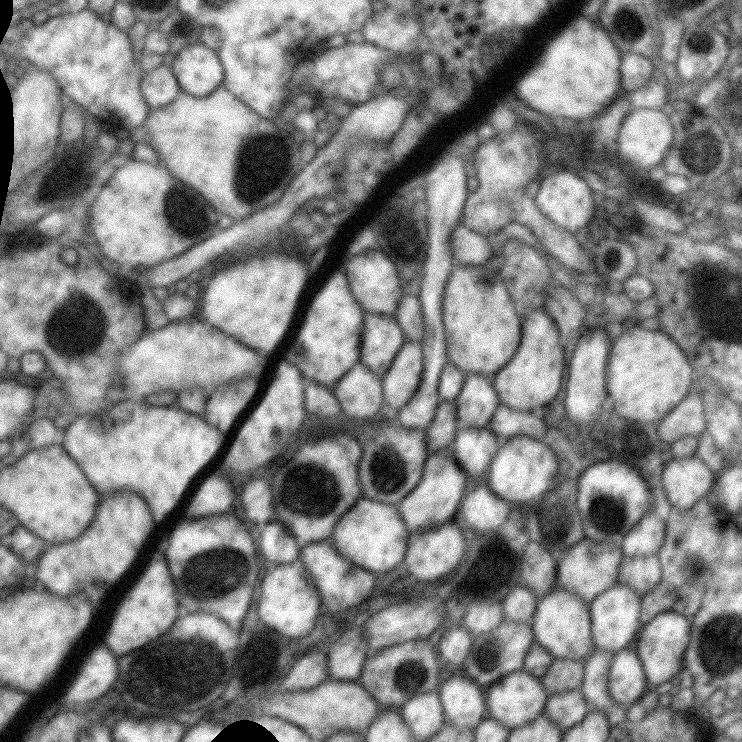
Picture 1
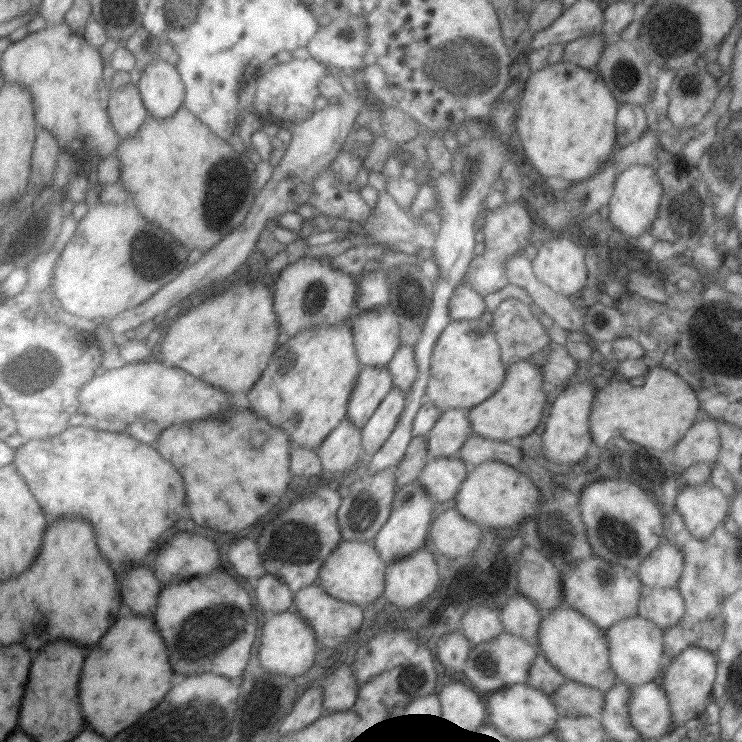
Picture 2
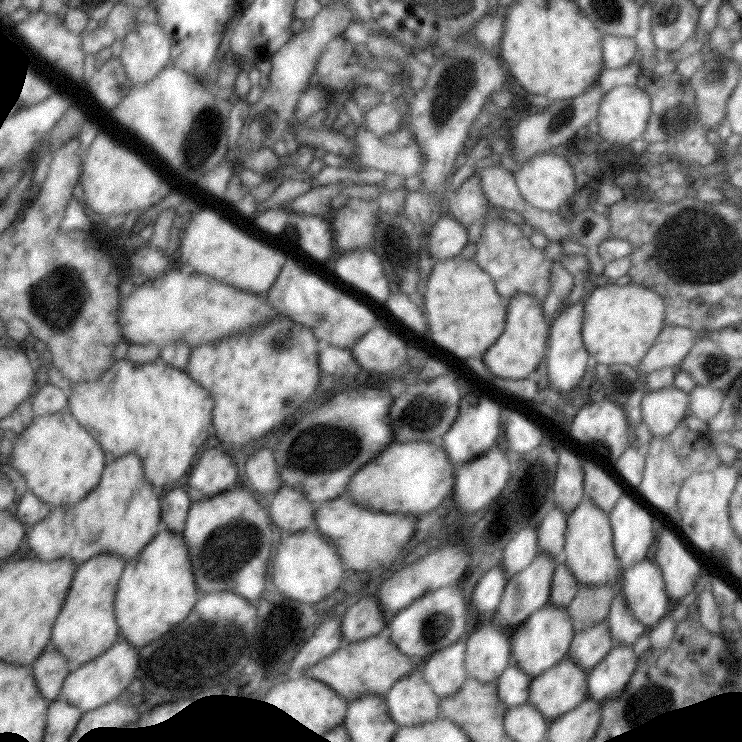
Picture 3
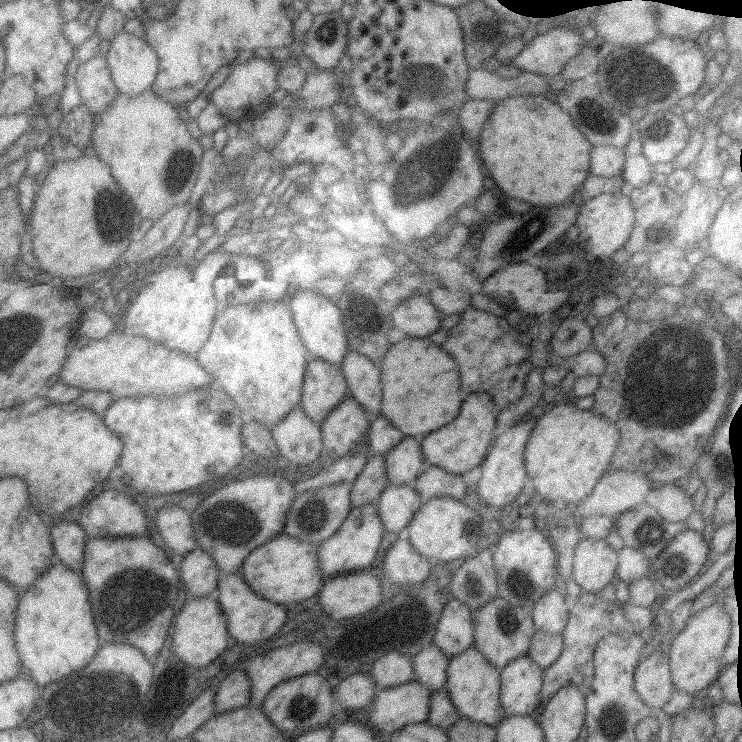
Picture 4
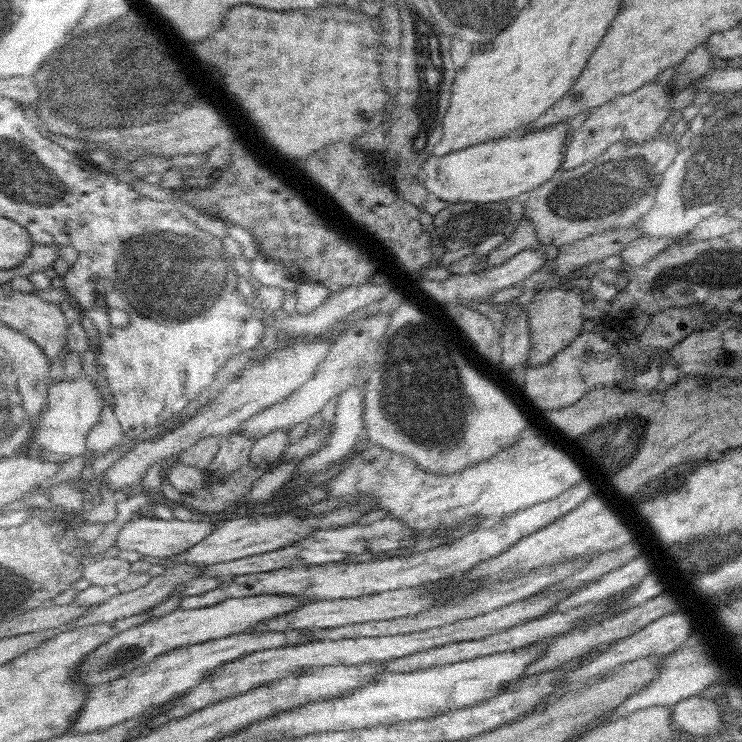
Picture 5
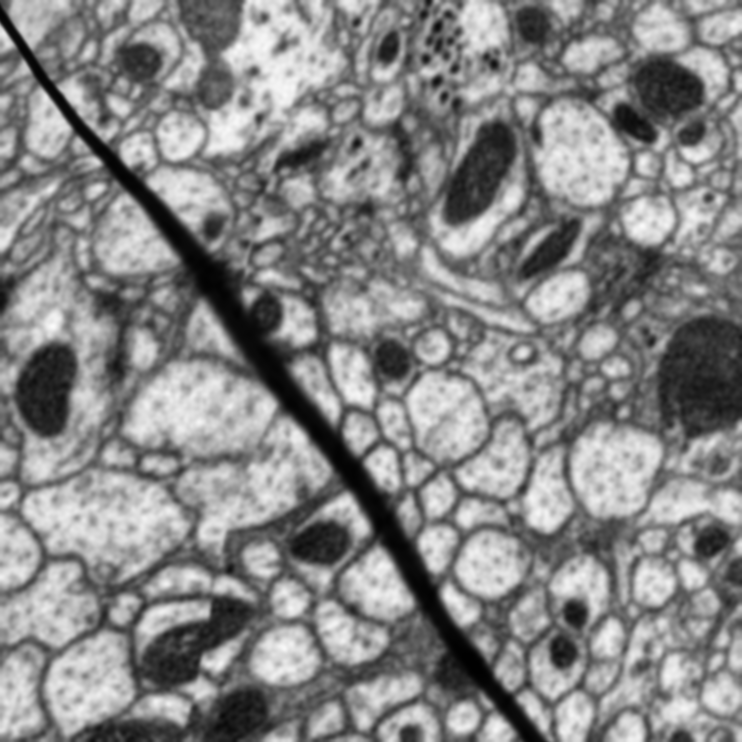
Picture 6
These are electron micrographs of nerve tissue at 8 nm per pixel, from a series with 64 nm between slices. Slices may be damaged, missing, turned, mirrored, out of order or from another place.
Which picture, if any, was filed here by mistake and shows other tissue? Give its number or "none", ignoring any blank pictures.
5

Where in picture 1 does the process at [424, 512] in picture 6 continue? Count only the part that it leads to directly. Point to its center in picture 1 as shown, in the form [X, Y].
[478, 400]

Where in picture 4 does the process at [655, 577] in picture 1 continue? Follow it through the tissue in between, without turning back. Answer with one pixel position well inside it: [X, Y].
[543, 649]

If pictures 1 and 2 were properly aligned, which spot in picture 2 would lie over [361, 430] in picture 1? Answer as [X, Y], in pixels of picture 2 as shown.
[339, 480]

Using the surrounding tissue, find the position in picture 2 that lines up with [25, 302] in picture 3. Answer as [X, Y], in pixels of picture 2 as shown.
[0, 376]

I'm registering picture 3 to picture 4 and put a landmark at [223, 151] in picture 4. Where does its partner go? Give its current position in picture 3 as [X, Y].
[249, 102]

